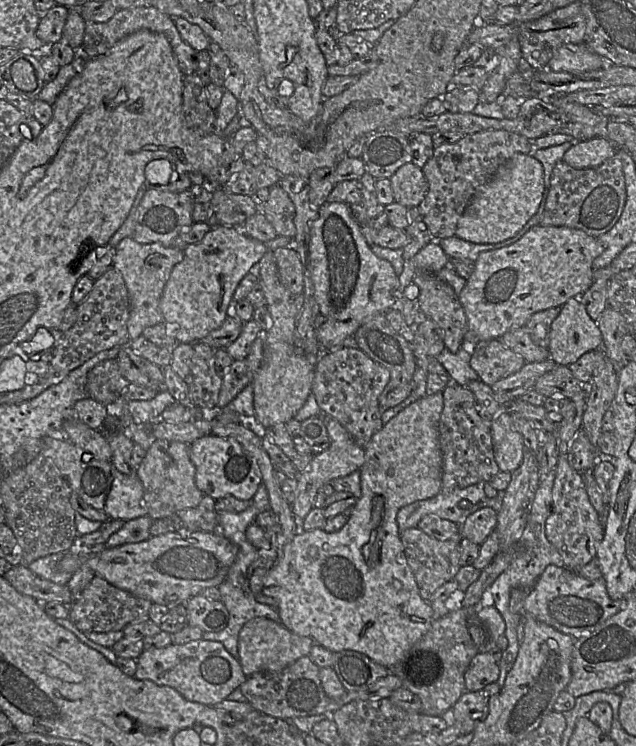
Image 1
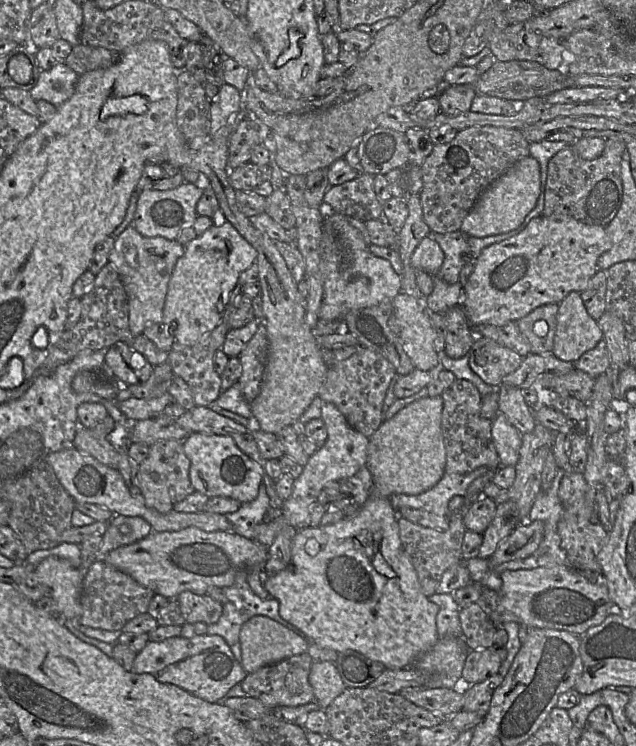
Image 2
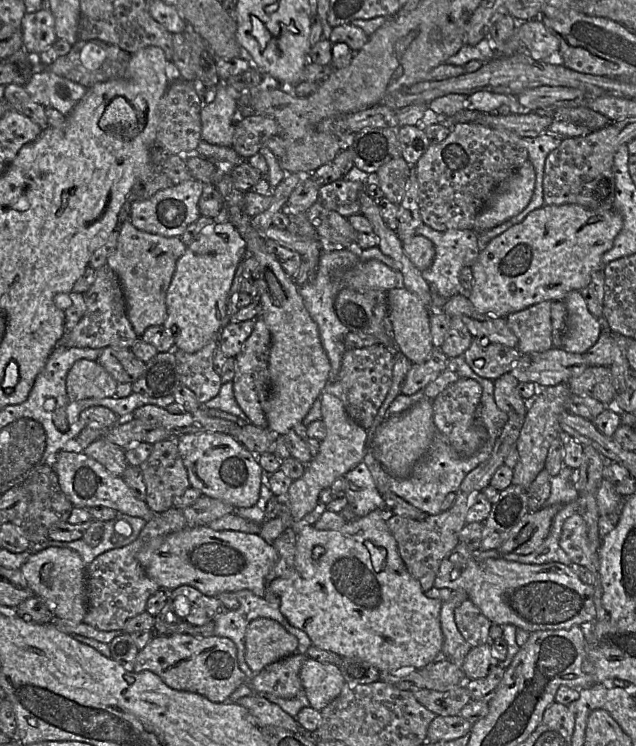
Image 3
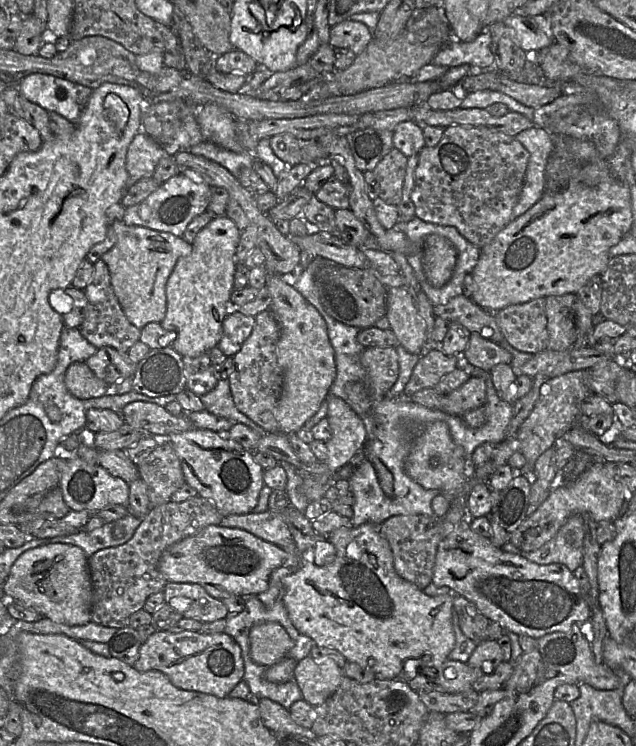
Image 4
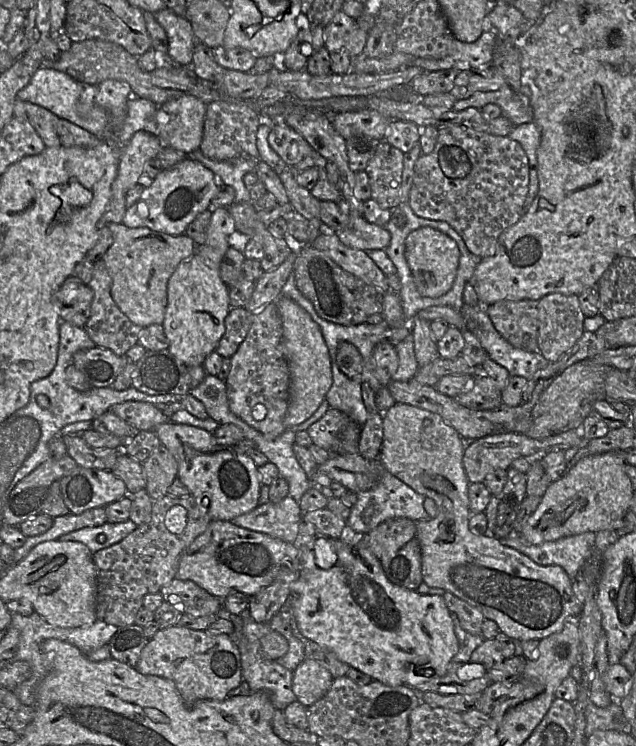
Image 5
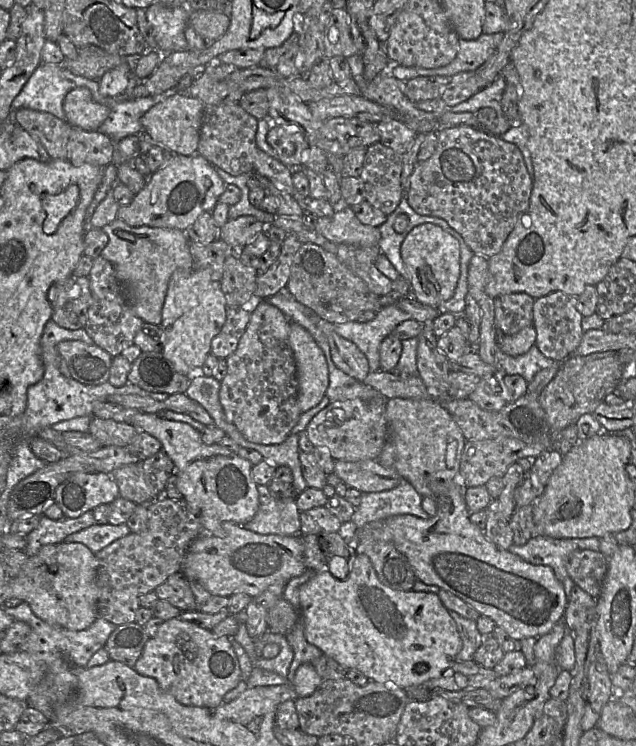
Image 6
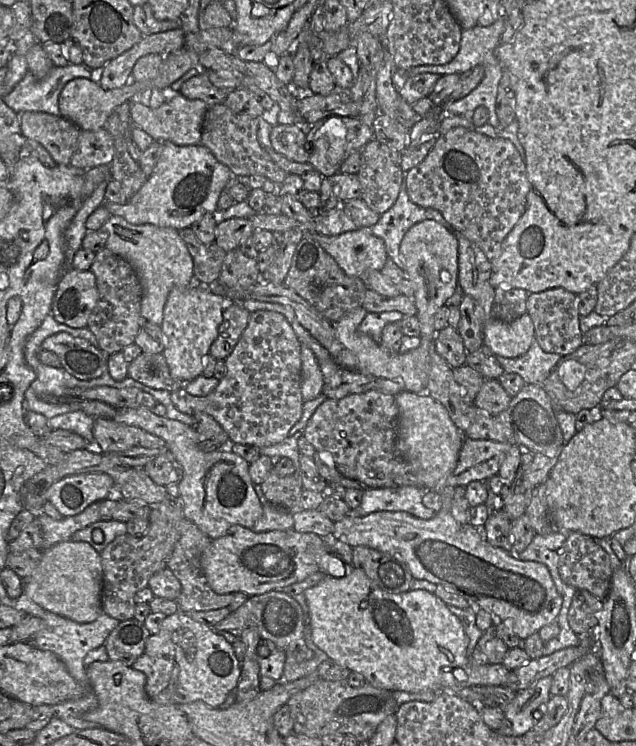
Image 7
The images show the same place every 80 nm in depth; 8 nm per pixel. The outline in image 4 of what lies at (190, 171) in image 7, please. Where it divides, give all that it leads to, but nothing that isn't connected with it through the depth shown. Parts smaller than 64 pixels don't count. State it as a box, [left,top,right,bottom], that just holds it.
[123,172,211,237]

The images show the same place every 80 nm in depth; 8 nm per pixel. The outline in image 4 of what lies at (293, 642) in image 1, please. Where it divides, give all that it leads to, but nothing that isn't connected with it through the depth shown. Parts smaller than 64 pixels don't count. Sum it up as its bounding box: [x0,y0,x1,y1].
[249,622,294,667]

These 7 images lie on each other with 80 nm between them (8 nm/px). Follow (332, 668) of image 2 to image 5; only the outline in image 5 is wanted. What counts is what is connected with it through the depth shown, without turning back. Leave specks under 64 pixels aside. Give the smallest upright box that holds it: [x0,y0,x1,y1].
[292,657,333,707]

